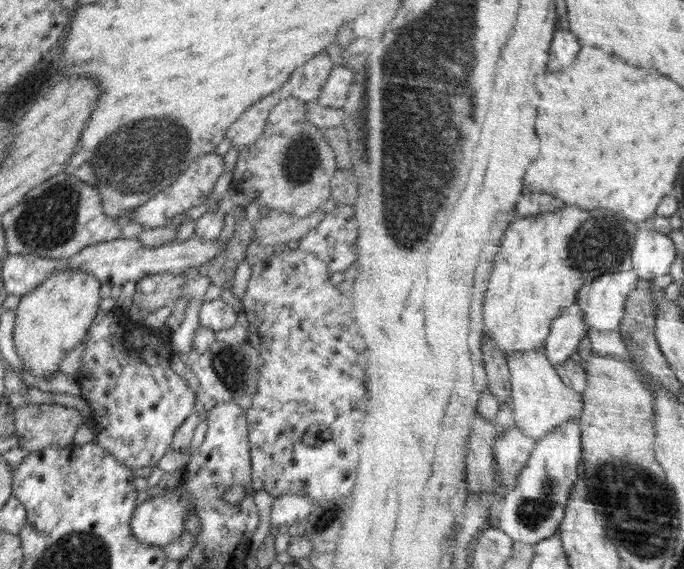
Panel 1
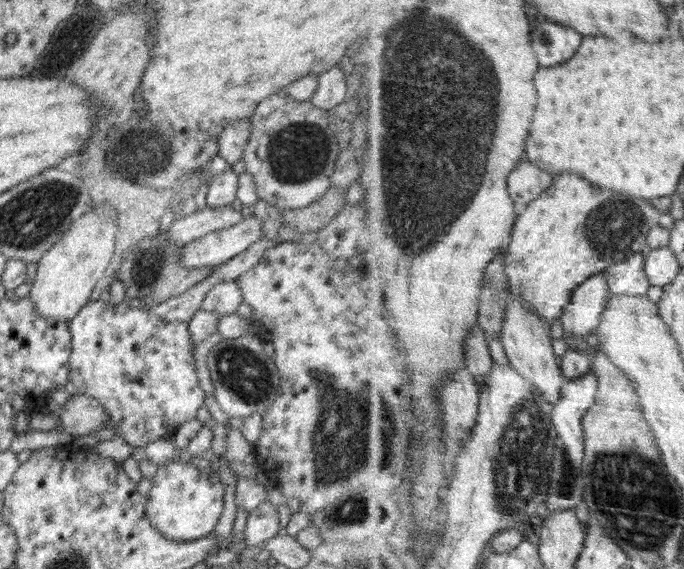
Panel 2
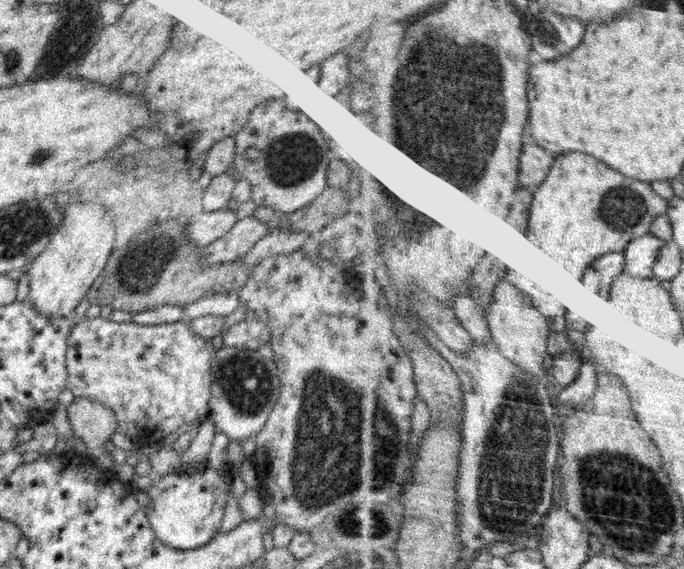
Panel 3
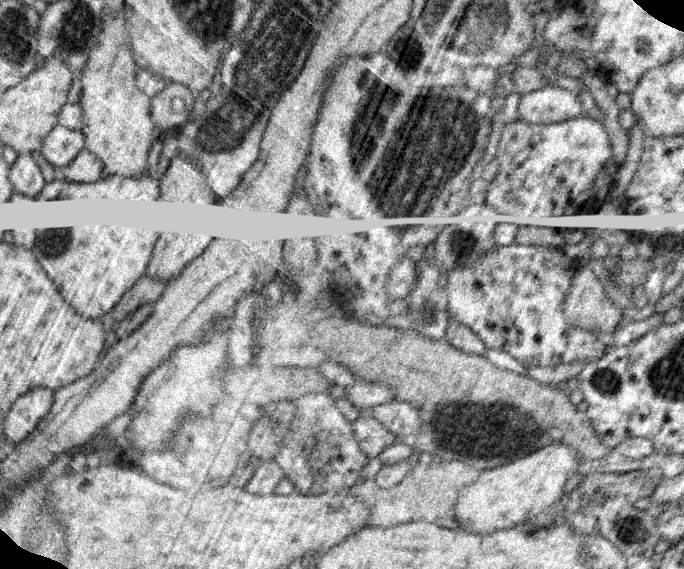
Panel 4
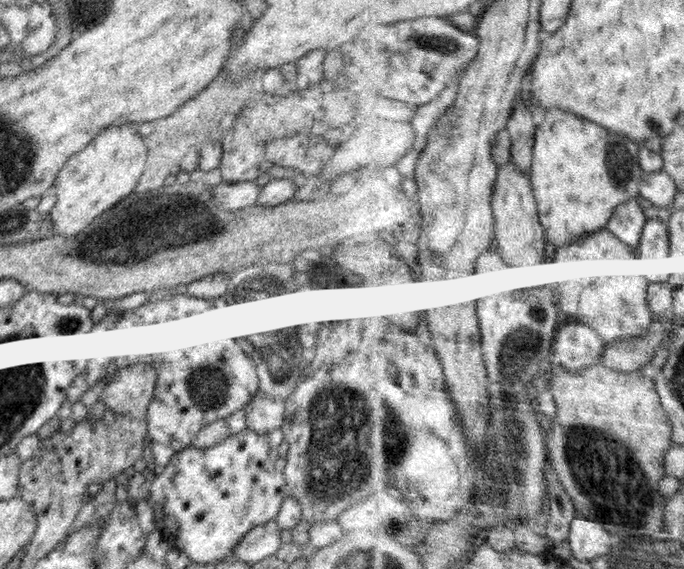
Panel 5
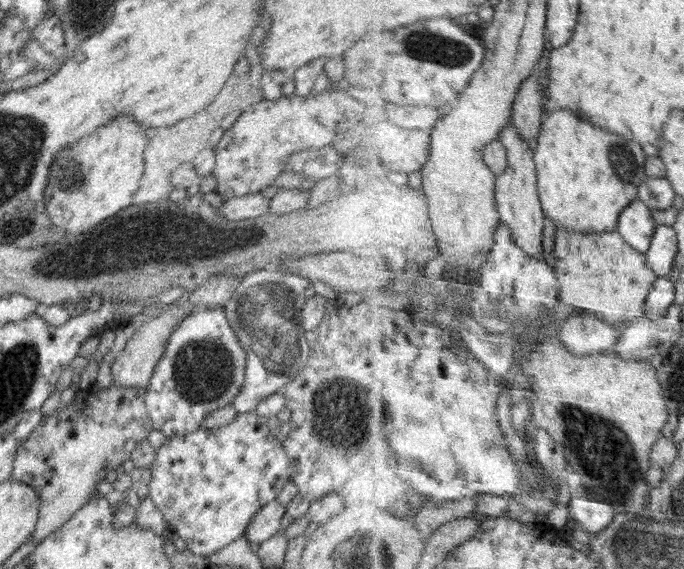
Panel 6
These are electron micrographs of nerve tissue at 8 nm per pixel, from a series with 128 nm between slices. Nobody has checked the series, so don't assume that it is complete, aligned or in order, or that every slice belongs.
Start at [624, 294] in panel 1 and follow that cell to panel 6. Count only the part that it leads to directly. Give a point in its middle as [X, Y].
[663, 255]

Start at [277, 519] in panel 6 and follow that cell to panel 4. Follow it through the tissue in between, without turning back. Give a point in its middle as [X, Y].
[553, 104]

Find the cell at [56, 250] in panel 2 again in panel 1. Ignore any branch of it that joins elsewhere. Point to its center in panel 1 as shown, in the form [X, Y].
[51, 322]

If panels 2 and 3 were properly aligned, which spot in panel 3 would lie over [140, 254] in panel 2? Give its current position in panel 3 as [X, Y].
[132, 266]

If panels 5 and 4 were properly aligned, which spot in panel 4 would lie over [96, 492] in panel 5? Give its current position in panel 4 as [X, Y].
[655, 245]

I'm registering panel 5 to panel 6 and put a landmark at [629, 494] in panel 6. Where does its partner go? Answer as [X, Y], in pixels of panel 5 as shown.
[632, 513]

